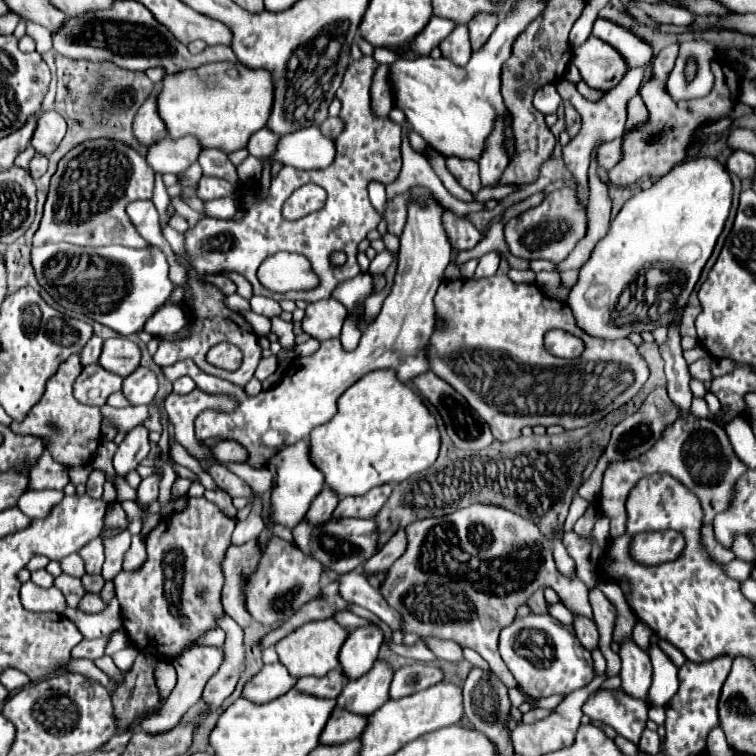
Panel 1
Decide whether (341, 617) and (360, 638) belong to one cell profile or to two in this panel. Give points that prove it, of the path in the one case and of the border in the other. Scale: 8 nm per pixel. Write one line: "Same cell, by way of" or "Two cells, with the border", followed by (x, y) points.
Two cells, with the border (350, 632), (358, 628), (373, 625)

